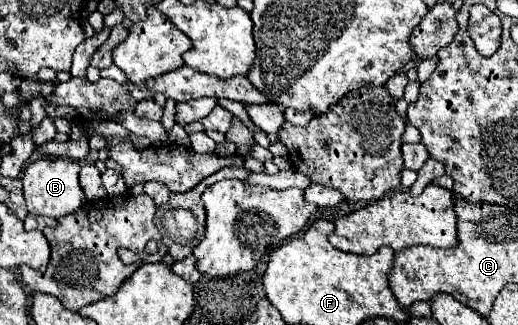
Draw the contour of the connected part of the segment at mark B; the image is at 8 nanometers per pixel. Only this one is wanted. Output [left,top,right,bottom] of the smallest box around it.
[22,157,86,219]

